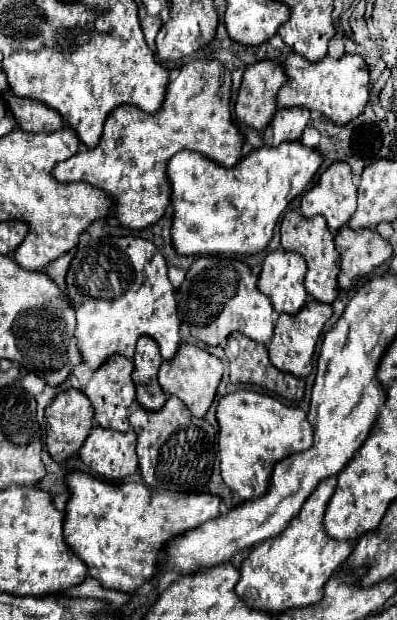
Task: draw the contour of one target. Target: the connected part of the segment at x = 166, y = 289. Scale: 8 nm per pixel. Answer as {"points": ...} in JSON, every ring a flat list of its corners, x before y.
{"points":[[113,235,89,237,81,241,67,273,67,295,77,311,75,337,83,355,83,363,93,371,99,369,99,365,103,365,103,361,107,361,107,357,111,355,123,355,127,359,133,359,135,343,143,335,153,337,157,341,161,357,165,361,175,357,181,345,179,335,181,321,177,317,175,289,167,279,167,263,163,261,163,255,151,241,139,237,113,237]]}

